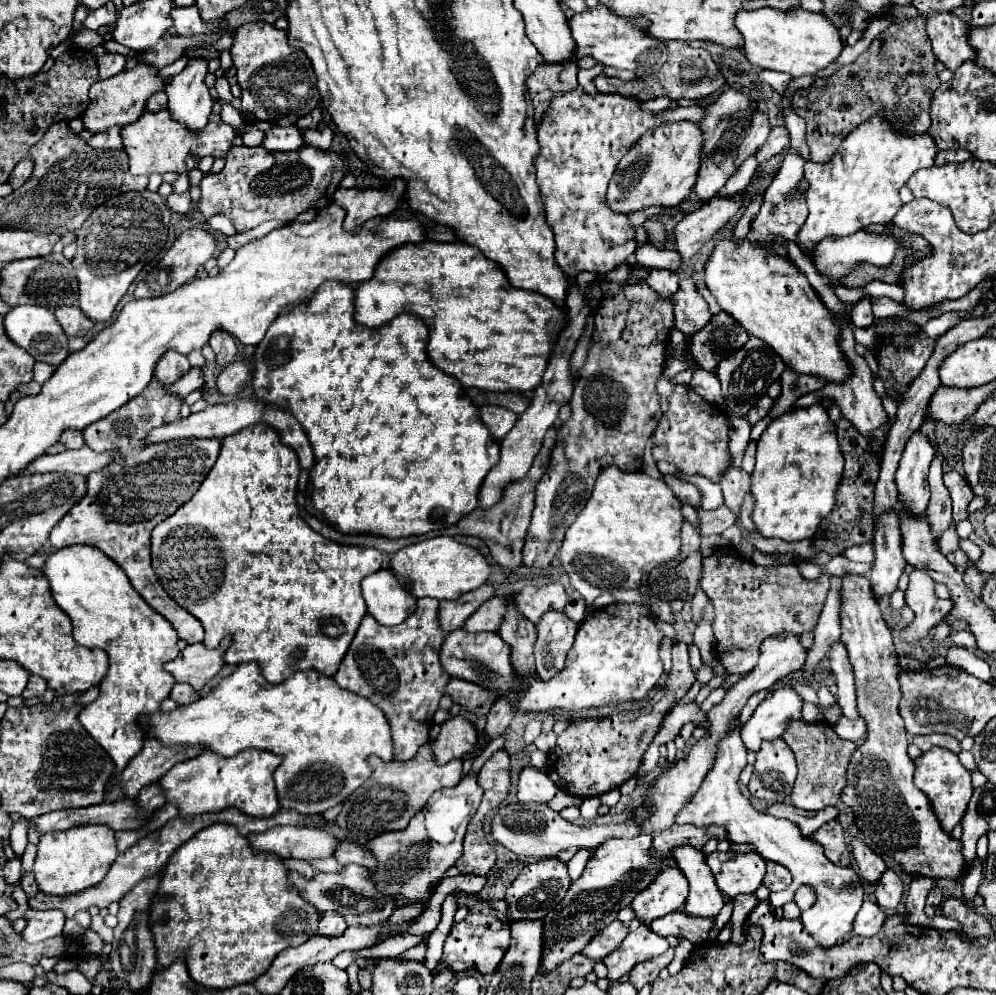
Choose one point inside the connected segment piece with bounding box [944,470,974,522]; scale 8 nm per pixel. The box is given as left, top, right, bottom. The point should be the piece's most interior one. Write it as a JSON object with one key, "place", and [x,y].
{"place":[961,494]}

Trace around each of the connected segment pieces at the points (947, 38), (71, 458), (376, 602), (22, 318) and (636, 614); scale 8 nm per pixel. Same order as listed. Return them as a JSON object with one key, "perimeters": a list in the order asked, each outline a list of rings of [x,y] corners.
{"perimeters":[[[[928,12],[926,32],[932,50],[946,68],[956,70],[964,60],[974,60],[976,50],[968,44],[968,24],[952,12]]],[[[84,446],[80,450],[64,450],[64,452],[54,454],[54,456],[44,454],[42,458],[32,462],[20,474],[46,474],[46,472],[62,472],[62,474],[66,474],[66,472],[76,472],[76,474],[88,476],[90,472],[104,470],[110,462],[114,462],[114,458],[116,458],[116,452],[96,454],[94,450]]],[[[386,568],[362,580],[362,596],[368,612],[384,626],[402,624],[416,610],[416,598],[410,598],[410,590],[402,590]]],[[[16,306],[4,316],[6,334],[12,342],[16,342],[20,348],[24,348],[34,360],[46,362],[46,364],[62,364],[68,356],[68,336],[64,334],[62,326],[58,324],[52,310],[44,306]]],[[[610,604],[606,610],[596,610],[582,620],[574,650],[566,658],[564,670],[550,682],[530,678],[530,688],[522,702],[522,712],[566,710],[616,704],[624,700],[640,700],[654,688],[662,676],[662,660],[658,658],[658,644],[662,634],[652,622],[652,612],[642,604]]]]}

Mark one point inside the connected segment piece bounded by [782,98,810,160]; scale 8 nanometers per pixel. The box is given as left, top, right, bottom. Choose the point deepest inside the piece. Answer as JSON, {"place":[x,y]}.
{"place":[795,124]}

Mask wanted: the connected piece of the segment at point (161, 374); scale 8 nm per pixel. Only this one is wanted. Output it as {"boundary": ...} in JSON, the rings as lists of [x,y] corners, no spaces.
{"boundary":[[[168,350],[156,364],[156,378],[166,384],[174,384],[182,374],[190,370],[190,362],[184,354]]]}

